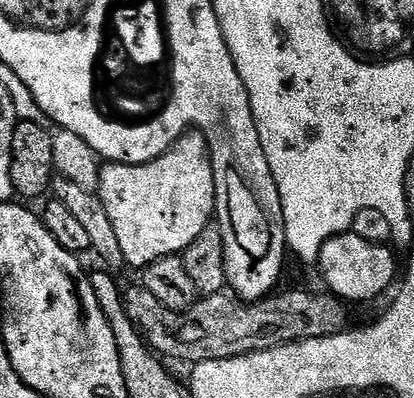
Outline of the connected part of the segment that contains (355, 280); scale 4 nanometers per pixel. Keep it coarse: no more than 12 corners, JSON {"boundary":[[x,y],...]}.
{"boundary":[[349,231],[318,268],[345,302],[372,301],[397,280],[397,254]]}

